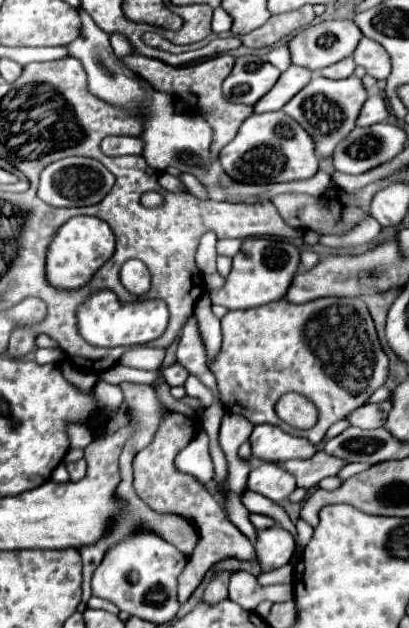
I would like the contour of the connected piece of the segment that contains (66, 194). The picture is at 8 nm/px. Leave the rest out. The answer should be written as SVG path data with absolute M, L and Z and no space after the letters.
M66 157L56 163L50 163L40 173L38 197L52 207L80 207L100 203L108 191L114 187L114 175L96 159L86 157Z

